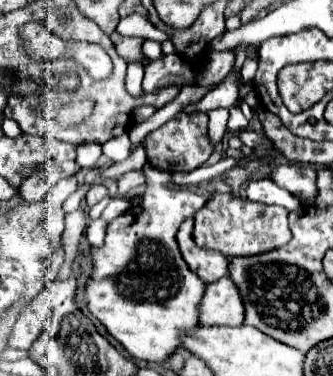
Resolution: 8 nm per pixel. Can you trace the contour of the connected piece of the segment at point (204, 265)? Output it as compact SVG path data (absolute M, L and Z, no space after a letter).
M193 218L185 220L185 224L177 232L177 242L179 242L181 254L183 254L183 260L187 262L187 266L205 284L211 284L223 276L227 276L229 258L221 256L217 250L203 250L201 246L197 246L191 236L191 226L193 226Z

